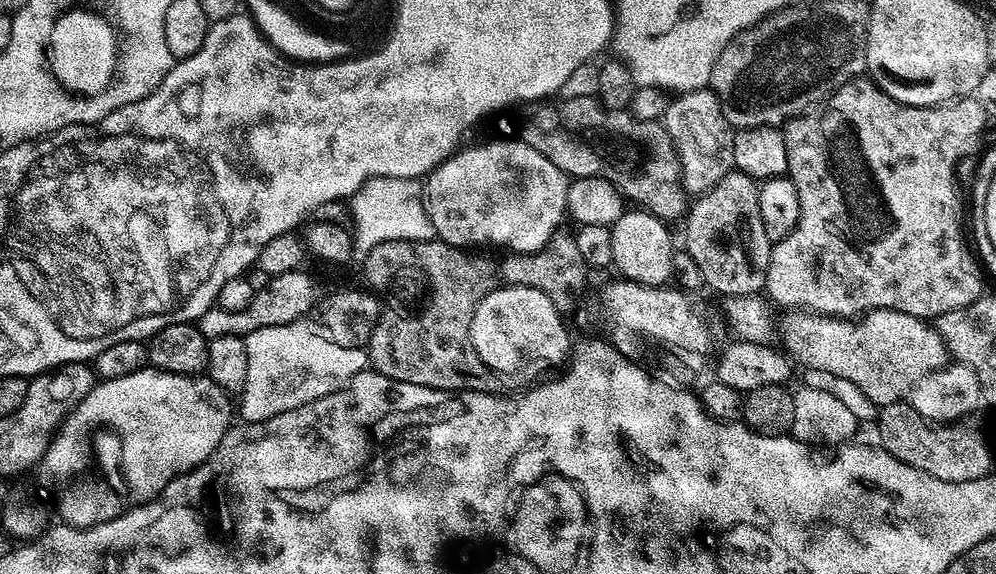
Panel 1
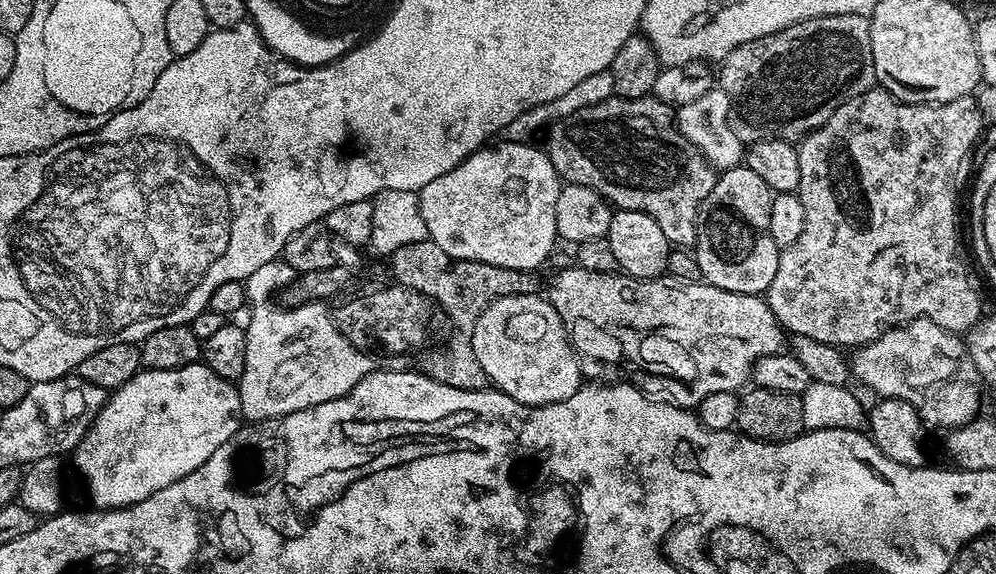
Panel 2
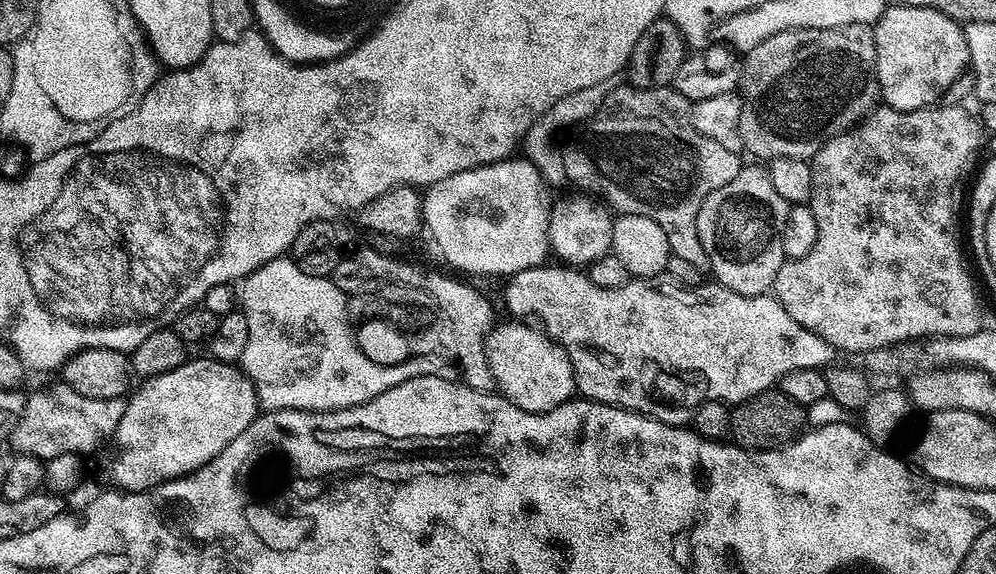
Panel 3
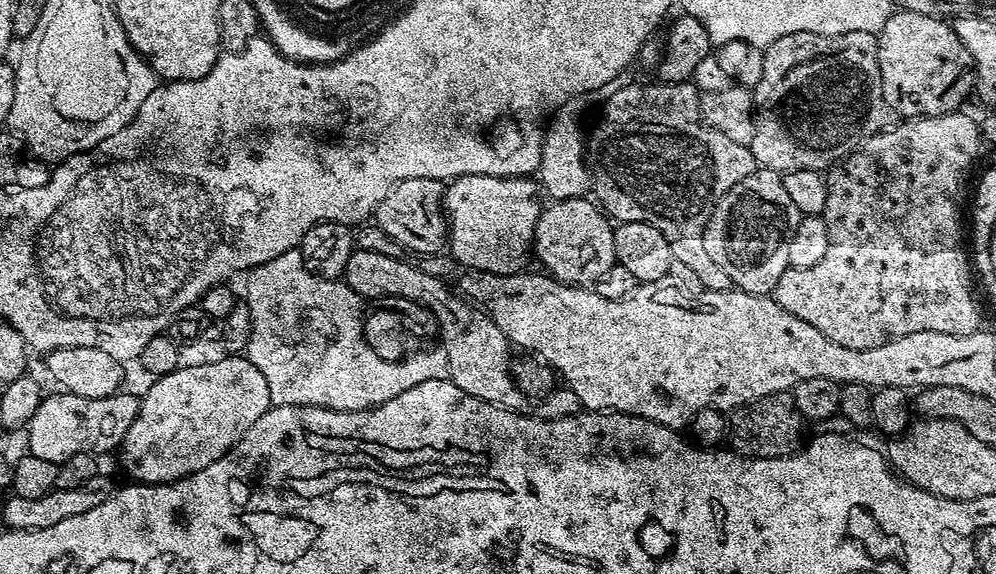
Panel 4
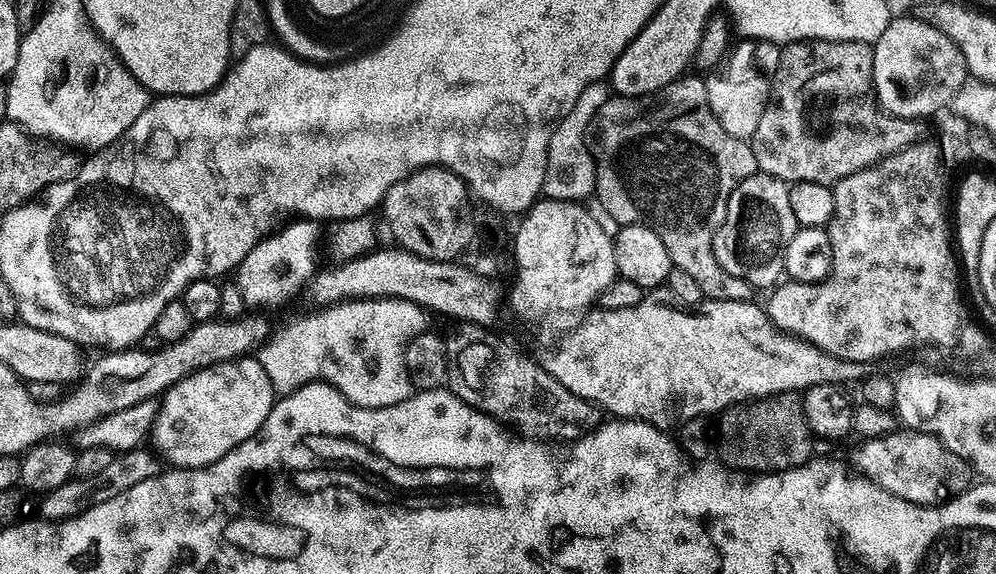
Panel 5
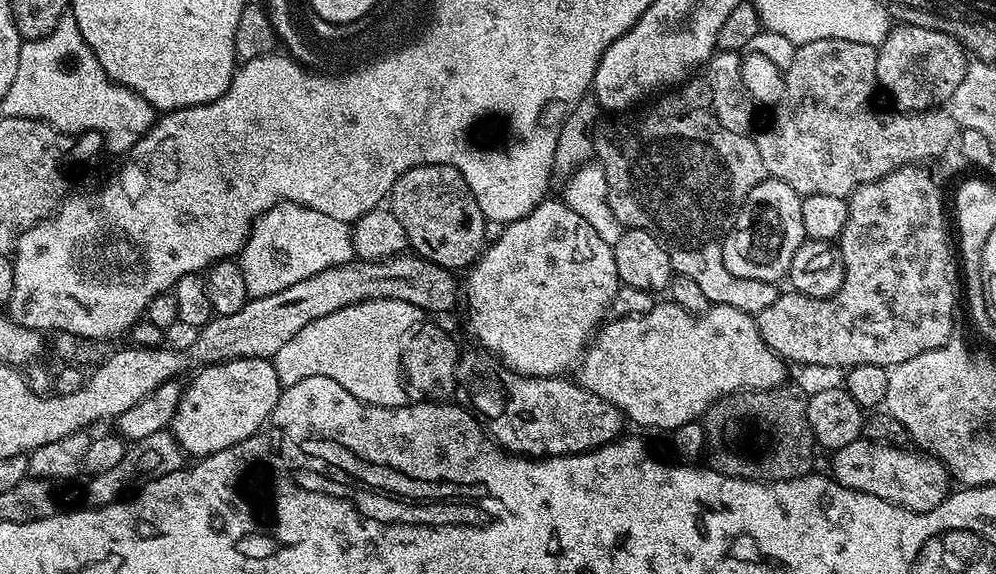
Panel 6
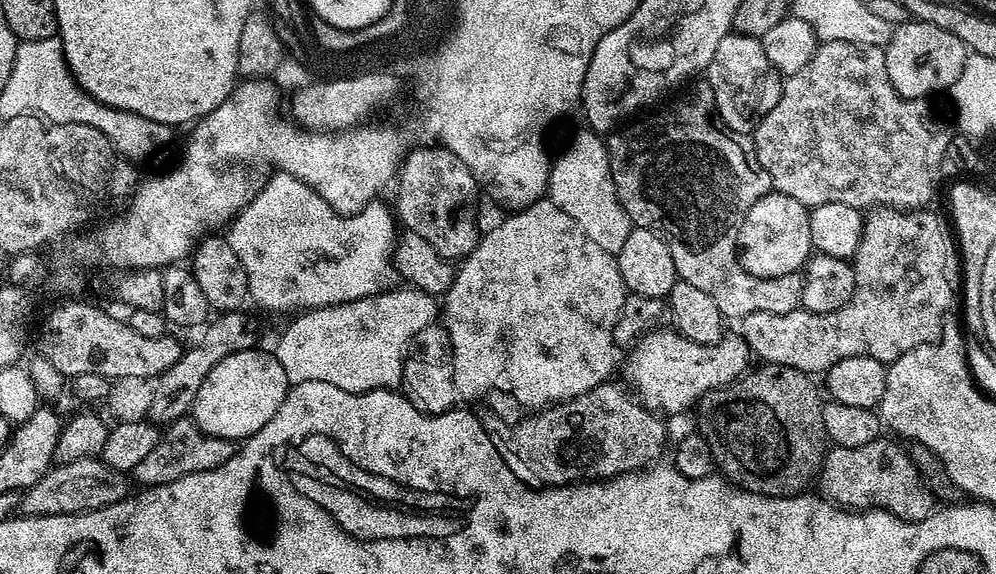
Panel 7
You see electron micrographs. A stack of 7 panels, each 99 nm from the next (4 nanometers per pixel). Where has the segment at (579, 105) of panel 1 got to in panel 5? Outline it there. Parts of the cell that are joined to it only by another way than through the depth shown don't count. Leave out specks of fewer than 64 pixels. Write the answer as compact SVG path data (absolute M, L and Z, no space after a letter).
M685 74L680 79L667 84L664 88L659 88L657 92L653 92L650 96L609 95L608 101L600 107L590 125L590 147L592 157L596 160L596 190L594 196L595 199L600 199L600 204L604 207L602 209L603 215L612 218L619 226L645 224L648 228L652 228L654 234L658 234L658 238L662 238L662 246L666 246L666 254L670 254L672 267L678 270L686 270L691 274L697 280L705 298L710 300L752 300L754 296L752 285L747 284L742 278L734 278L734 274L722 270L718 258L714 258L714 234L726 218L726 206L730 194L734 194L734 190L743 180L755 176L758 171L754 150L747 139L739 140L722 128L721 123L716 120L707 104L705 81L692 75Z

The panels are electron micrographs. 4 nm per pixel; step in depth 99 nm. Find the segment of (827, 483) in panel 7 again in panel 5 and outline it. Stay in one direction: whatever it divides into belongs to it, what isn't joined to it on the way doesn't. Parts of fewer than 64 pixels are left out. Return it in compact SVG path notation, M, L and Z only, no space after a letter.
M897 430L882 438L864 440L857 446L852 460L859 475L882 486L882 490L890 490L890 494L915 504L946 504L952 497L961 496L974 480L974 473L965 460L925 432Z

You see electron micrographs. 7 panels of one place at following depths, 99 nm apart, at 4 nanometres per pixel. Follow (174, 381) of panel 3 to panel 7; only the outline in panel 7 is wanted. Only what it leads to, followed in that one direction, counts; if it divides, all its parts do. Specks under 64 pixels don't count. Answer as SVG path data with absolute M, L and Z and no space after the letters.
M251 348L230 354L230 358L222 358L222 362L218 362L218 366L214 366L214 370L210 370L210 374L206 374L198 386L190 416L206 434L243 442L262 430L270 418L277 416L276 411L278 406L282 406L290 383L279 364L279 358L271 351L260 351Z

